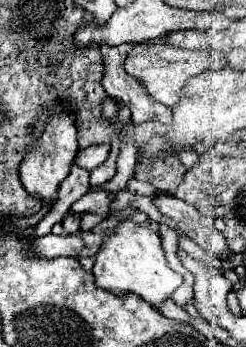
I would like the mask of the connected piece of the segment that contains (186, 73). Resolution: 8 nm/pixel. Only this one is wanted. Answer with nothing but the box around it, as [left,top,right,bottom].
[125,43,227,107]

